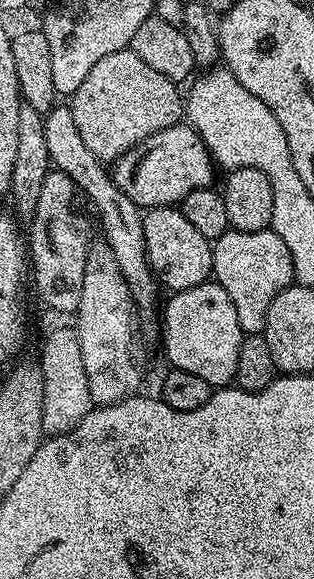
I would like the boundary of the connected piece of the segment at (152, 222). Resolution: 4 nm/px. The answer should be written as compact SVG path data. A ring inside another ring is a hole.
M155 206L147 209L142 215L142 239L151 275L155 279L159 278L167 286L167 291L177 292L196 288L196 284L211 281L214 272L214 247L211 239L200 236L200 232L196 232L196 227L184 220L181 209L172 206Z

